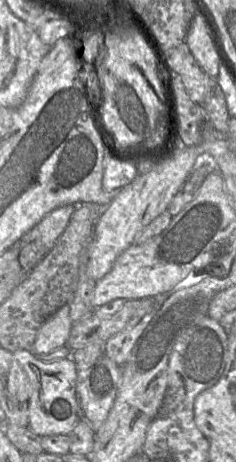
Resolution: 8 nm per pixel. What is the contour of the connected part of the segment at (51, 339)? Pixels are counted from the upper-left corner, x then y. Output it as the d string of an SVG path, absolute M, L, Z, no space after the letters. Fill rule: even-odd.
M67 303L48 318L39 329L33 346L34 353L50 353L67 344L73 325Z

